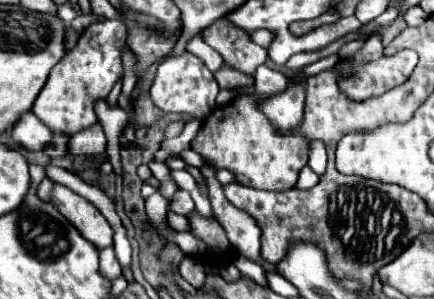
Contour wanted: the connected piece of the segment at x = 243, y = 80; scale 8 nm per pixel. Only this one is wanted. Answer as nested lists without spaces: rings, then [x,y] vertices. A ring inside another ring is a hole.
[[[220,67],[216,73],[214,73],[220,89],[236,89],[236,87],[246,87],[246,85],[252,85],[254,83],[254,75],[240,75],[240,71],[234,71],[232,67]]]

